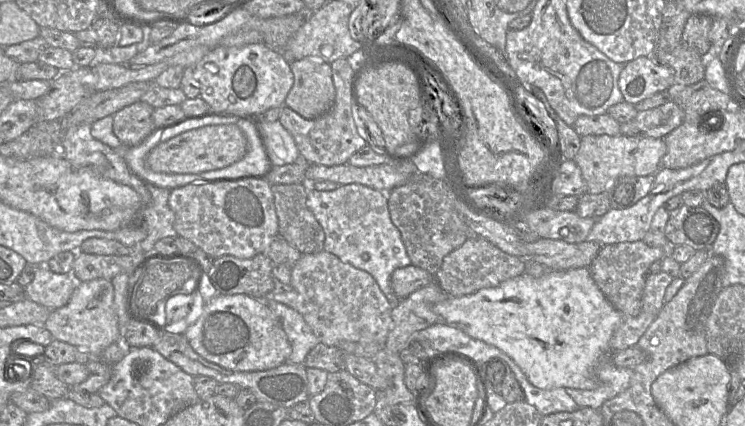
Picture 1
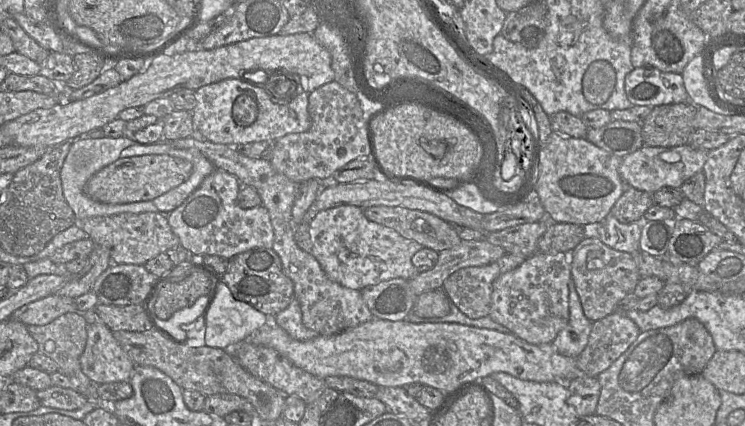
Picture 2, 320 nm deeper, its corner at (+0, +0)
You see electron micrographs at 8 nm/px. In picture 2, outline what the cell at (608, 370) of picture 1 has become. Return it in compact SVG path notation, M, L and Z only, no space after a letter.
M572 278L568 282L568 289L569 320L551 344L559 354L577 358L588 344L593 322L583 312Z

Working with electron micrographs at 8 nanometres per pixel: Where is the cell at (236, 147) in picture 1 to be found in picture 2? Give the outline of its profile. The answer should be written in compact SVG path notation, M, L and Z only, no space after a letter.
M168 154L120 157L95 173L85 184L83 191L91 199L106 204L152 201L185 182L192 170L191 162Z

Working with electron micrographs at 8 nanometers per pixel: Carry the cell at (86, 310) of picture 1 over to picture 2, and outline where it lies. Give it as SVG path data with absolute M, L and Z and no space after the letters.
M102 322L87 326L87 341L80 357L83 373L94 384L129 382L134 364Z

